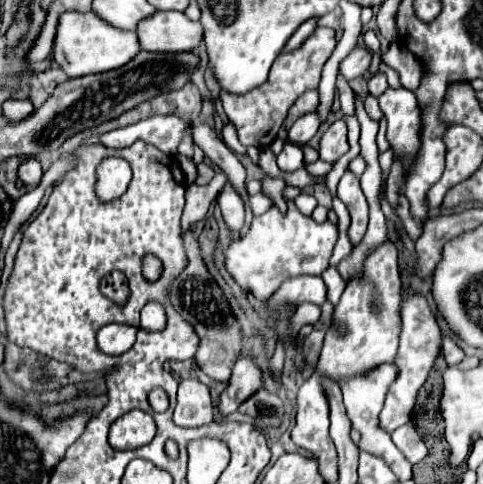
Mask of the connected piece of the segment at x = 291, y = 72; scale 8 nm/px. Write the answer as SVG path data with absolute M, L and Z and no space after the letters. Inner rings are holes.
M318 26L314 34L296 50L292 52L282 52L270 70L270 78L260 84L258 88L244 92L244 94L232 94L232 92L222 92L220 90L220 102L224 106L224 112L228 120L236 126L238 138L244 146L256 146L256 148L266 148L276 140L276 134L286 120L288 108L296 102L298 96L302 96L310 88L318 88L320 82L320 72L328 56L332 54L336 46L336 32L332 28Z

